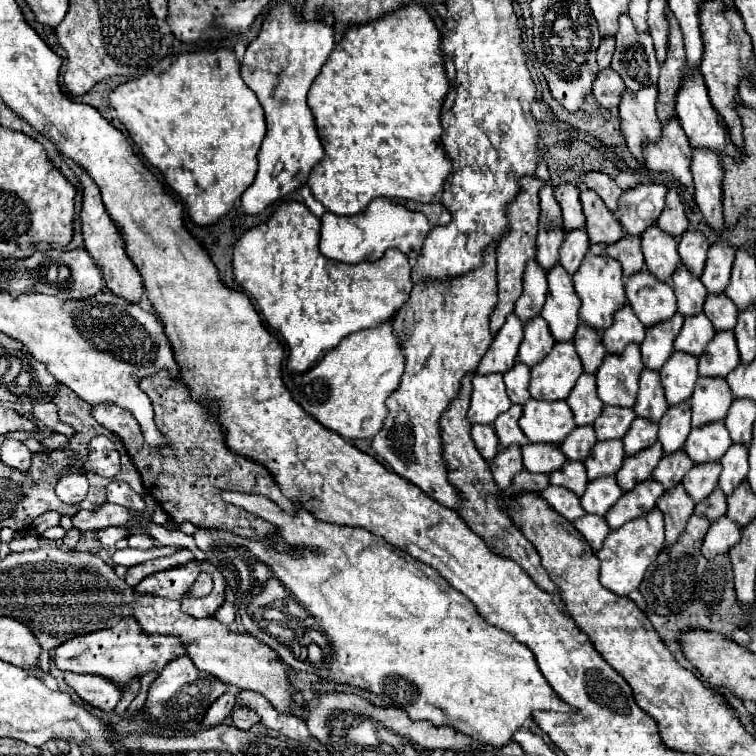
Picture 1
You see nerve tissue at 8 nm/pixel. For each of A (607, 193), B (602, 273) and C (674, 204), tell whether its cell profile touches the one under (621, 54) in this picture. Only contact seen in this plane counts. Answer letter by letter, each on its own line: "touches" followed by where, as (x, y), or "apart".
A: apart
B: apart
C: apart

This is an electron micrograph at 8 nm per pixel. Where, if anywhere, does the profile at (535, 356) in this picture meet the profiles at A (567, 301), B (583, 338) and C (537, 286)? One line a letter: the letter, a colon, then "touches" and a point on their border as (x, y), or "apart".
A: touches (548, 327)
B: apart
C: touches (532, 318)

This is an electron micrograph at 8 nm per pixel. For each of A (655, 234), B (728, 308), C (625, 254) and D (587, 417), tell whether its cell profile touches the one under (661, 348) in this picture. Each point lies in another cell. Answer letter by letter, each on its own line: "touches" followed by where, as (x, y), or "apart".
A: apart
B: apart
C: apart
D: apart

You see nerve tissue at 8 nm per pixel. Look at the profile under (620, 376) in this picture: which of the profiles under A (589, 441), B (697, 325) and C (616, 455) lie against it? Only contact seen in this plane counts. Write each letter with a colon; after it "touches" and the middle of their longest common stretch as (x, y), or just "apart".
A: apart
B: apart
C: apart

